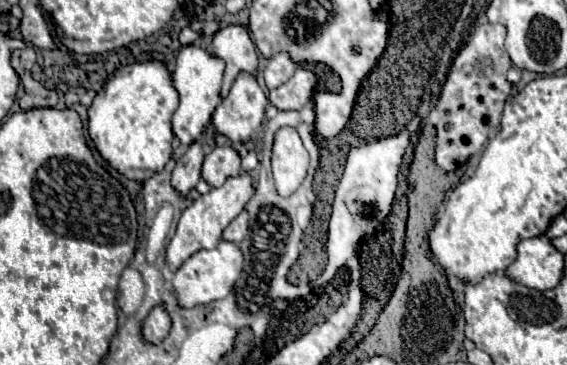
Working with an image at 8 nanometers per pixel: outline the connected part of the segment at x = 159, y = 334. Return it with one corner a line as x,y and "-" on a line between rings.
165,304
153,306
147,318
143,320
143,330
141,330
143,340
151,344
161,344
169,336
169,330
171,330
171,316
167,314

